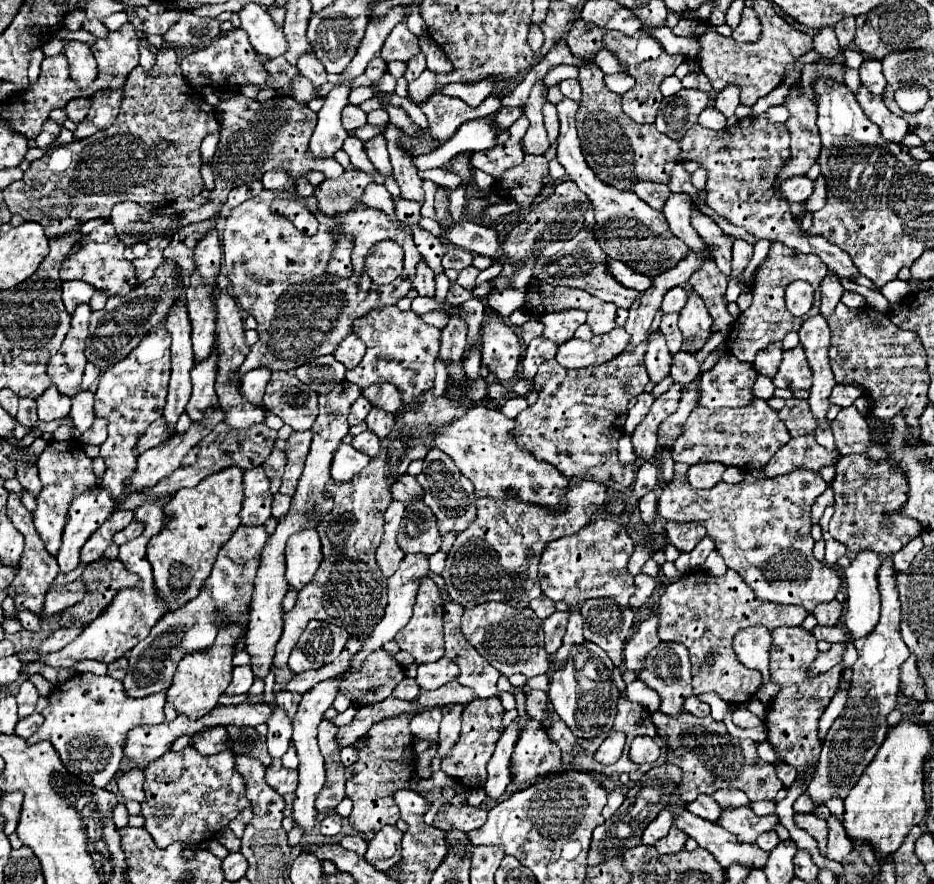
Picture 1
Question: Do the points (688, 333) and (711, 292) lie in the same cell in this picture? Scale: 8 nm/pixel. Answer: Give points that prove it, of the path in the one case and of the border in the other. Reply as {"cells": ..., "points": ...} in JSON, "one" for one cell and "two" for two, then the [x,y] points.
{"cells":"two","points":[[691,290],[695,290],[703,298],[703,303],[705,304],[705,307],[707,307],[709,315],[711,315],[712,317],[712,334]]}

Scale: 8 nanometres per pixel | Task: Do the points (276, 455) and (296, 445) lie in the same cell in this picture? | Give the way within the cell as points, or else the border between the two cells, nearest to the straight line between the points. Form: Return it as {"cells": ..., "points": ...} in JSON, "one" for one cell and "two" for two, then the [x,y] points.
{"cells":"two","points":[[279,493],[283,473],[285,470],[285,465],[287,464],[287,456],[285,455],[284,450]]}

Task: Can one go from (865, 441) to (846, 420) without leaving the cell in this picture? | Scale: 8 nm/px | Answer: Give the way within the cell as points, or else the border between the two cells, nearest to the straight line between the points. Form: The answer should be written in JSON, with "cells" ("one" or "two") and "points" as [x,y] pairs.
{"cells":"one","points":[[853,431]]}

